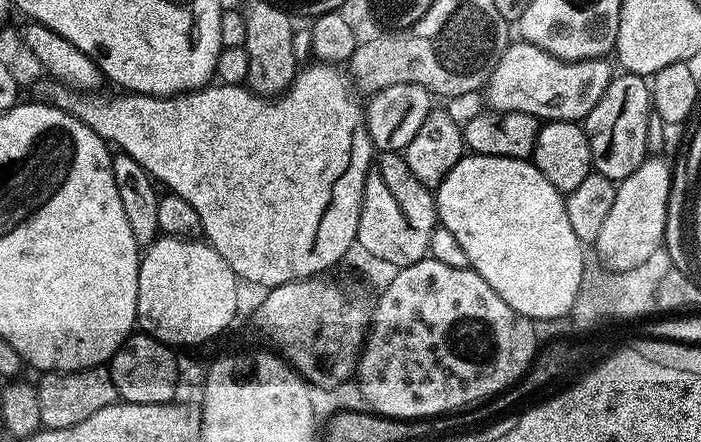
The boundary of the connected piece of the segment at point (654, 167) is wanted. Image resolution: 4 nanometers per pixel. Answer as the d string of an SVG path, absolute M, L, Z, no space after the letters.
M645 158L625 180L619 181L614 194L614 206L602 225L594 245L595 255L604 268L611 272L625 272L647 265L657 255L659 244L665 241L668 224L668 199L672 196L672 172L664 158Z

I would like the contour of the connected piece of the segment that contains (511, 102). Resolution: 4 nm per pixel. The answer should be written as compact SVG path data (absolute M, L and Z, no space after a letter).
M517 39L509 43L507 50L494 70L488 76L486 93L487 107L494 112L521 112L536 116L540 121L571 120L583 121L584 117L598 106L606 86L611 82L614 69L607 59L599 60L559 60L546 50L525 40Z

